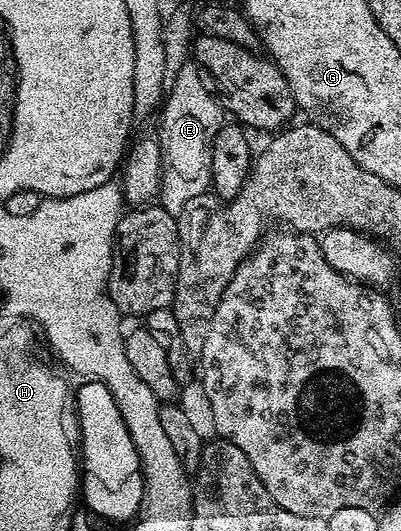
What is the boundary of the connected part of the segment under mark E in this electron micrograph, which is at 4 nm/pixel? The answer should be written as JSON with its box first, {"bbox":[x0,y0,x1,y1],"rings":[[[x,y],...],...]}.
{"bbox":[158,65,222,216],"rings":[[[185,65],[178,73],[175,83],[167,88],[166,98],[162,103],[164,116],[160,119],[158,134],[164,176],[160,182],[158,203],[175,216],[180,215],[187,203],[194,201],[194,197],[205,194],[212,185],[212,146],[214,133],[218,133],[222,122],[222,107],[202,75],[200,80],[199,74],[201,72],[195,66]]]}

